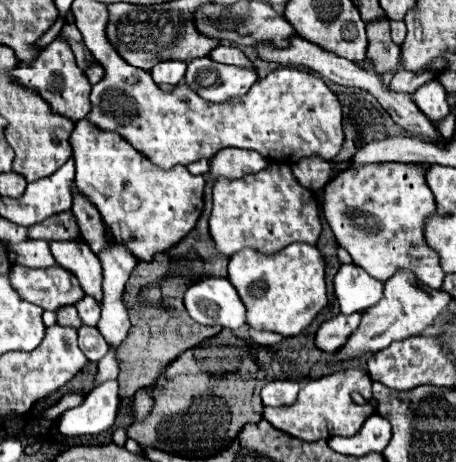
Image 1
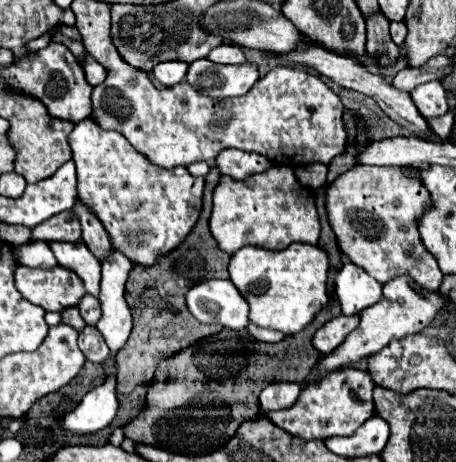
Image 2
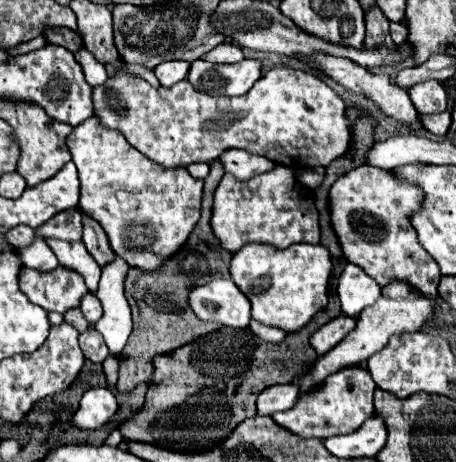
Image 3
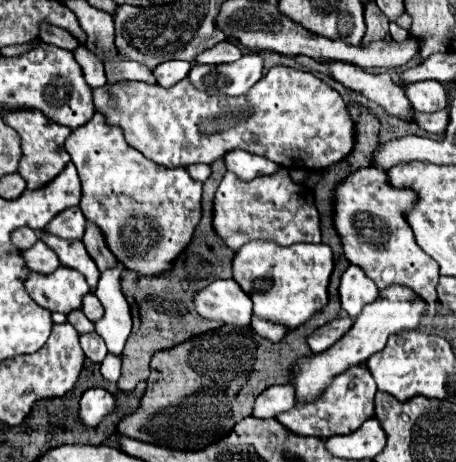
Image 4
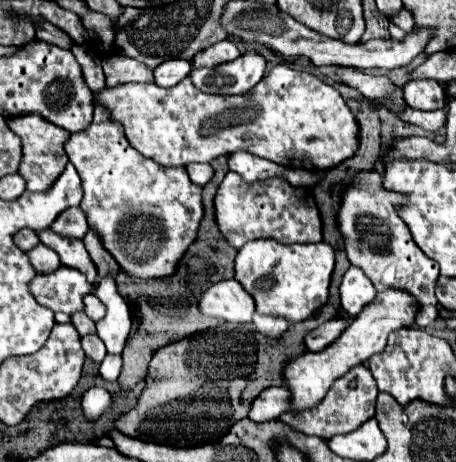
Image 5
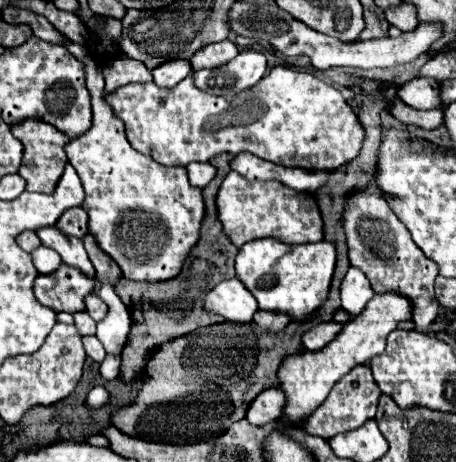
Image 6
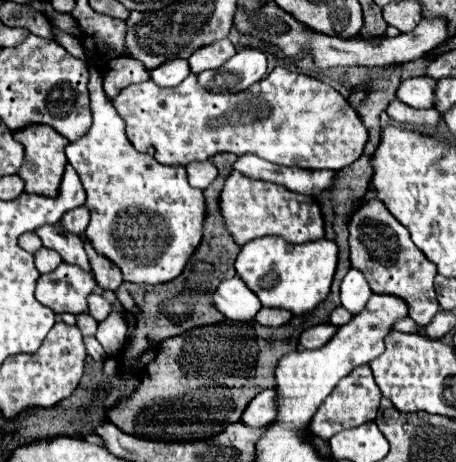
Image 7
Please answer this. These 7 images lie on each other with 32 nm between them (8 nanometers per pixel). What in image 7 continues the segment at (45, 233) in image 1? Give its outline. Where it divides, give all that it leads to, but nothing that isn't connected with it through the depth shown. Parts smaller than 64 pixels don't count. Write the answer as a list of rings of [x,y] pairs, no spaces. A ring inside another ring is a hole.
[[[80,206],[80,208],[74,208],[72,212],[66,212],[60,220],[60,226],[66,228],[66,232],[72,232],[76,236],[84,236],[88,222],[90,222],[90,212],[88,212],[88,208]]]

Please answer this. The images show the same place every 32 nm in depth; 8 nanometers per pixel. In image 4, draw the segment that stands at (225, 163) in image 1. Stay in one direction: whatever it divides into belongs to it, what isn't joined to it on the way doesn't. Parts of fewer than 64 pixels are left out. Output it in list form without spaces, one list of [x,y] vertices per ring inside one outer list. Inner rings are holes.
[[[240,150],[226,152],[224,162],[226,162],[226,170],[234,172],[244,182],[248,182],[256,176],[262,176],[262,174],[272,174],[278,170],[276,164],[264,160],[262,156],[252,156],[250,152],[240,152]]]

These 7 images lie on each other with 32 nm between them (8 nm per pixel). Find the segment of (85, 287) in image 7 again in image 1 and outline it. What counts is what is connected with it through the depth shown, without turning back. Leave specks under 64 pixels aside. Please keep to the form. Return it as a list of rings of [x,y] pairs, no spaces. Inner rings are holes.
[[[14,264],[10,268],[12,288],[28,302],[44,308],[58,310],[66,304],[76,304],[84,292],[76,282],[72,272],[52,266],[52,268],[26,268]]]

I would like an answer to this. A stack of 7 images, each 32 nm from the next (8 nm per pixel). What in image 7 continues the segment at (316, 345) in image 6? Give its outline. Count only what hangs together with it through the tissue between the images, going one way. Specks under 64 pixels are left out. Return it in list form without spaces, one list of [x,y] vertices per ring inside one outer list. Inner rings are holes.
[[[318,324],[318,326],[310,326],[308,330],[302,332],[300,336],[300,344],[308,350],[316,350],[322,348],[334,334],[336,334],[338,326],[334,324]]]

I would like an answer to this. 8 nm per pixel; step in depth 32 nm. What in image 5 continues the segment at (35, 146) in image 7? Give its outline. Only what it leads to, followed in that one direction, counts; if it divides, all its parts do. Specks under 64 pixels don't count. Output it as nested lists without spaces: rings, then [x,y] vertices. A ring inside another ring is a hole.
[[[18,116],[16,120],[8,120],[8,126],[22,138],[22,162],[18,174],[26,180],[26,190],[42,192],[52,186],[52,182],[62,174],[64,166],[68,164],[68,156],[64,152],[64,142],[68,140],[70,132],[56,128],[56,124],[48,124],[42,116]]]

